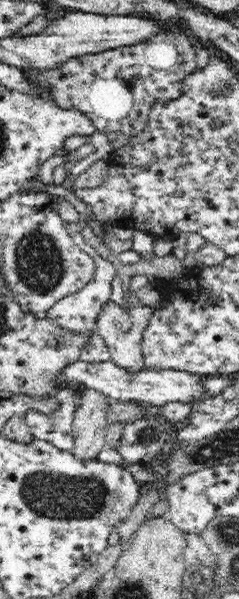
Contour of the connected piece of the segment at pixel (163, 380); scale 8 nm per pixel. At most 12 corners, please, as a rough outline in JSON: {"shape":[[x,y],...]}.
{"shape":[[79,359],[61,376],[110,401],[154,409],[208,396],[193,371],[121,371],[113,361]]}

